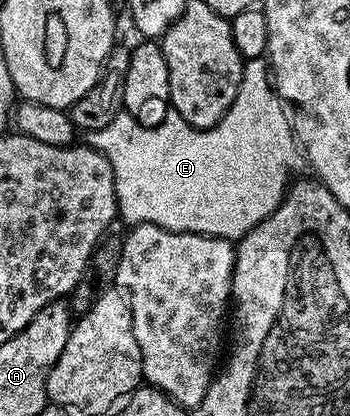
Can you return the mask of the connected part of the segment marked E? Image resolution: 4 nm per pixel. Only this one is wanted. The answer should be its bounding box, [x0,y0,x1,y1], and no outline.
[89,64,301,240]

